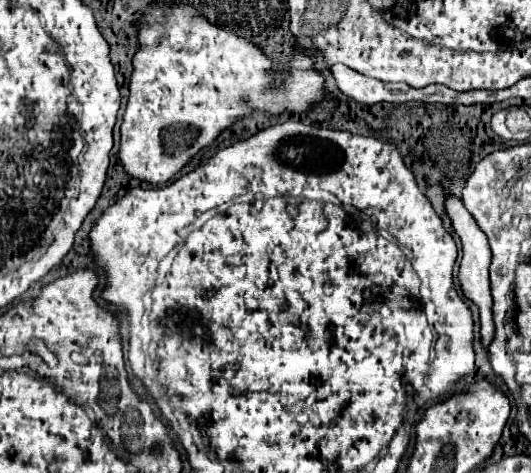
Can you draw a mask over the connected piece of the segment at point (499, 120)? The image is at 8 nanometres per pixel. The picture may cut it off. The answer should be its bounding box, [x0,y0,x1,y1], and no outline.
[490,109,514,141]

